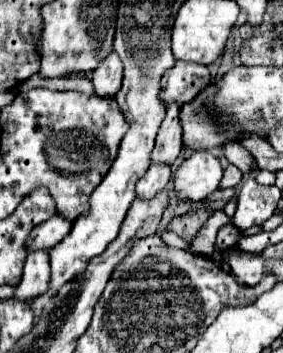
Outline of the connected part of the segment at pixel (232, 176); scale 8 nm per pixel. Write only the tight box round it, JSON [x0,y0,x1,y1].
[221,165,243,189]

